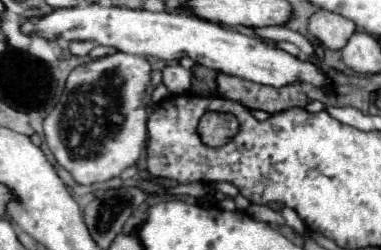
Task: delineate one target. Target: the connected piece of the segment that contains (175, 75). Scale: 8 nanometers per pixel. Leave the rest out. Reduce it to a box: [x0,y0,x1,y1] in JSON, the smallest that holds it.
[163,64,191,96]

